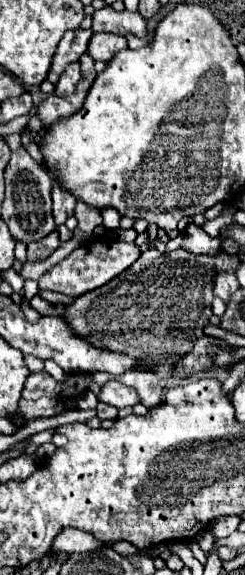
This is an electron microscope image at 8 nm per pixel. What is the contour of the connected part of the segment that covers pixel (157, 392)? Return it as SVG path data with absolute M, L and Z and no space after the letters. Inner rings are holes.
M131 368L121 376L121 382L125 386L131 386L137 390L139 400L147 408L155 408L163 400L165 380L159 378L151 368Z

